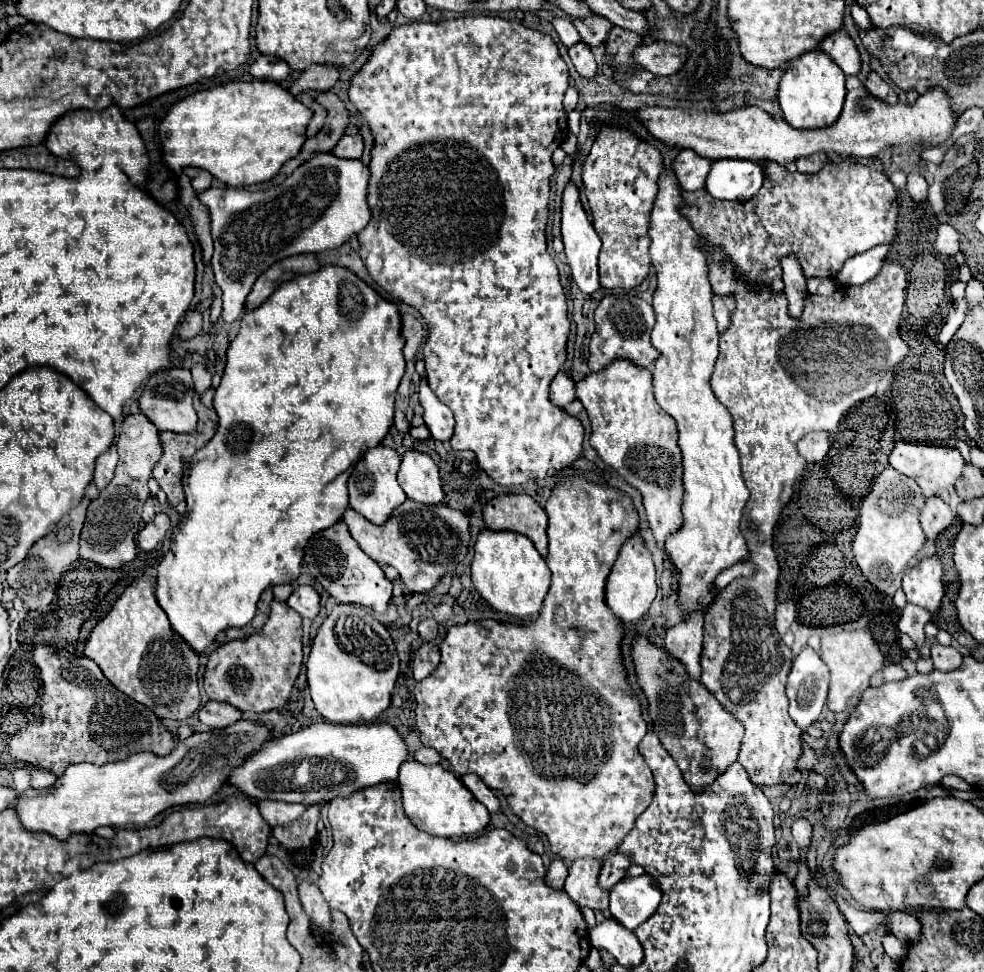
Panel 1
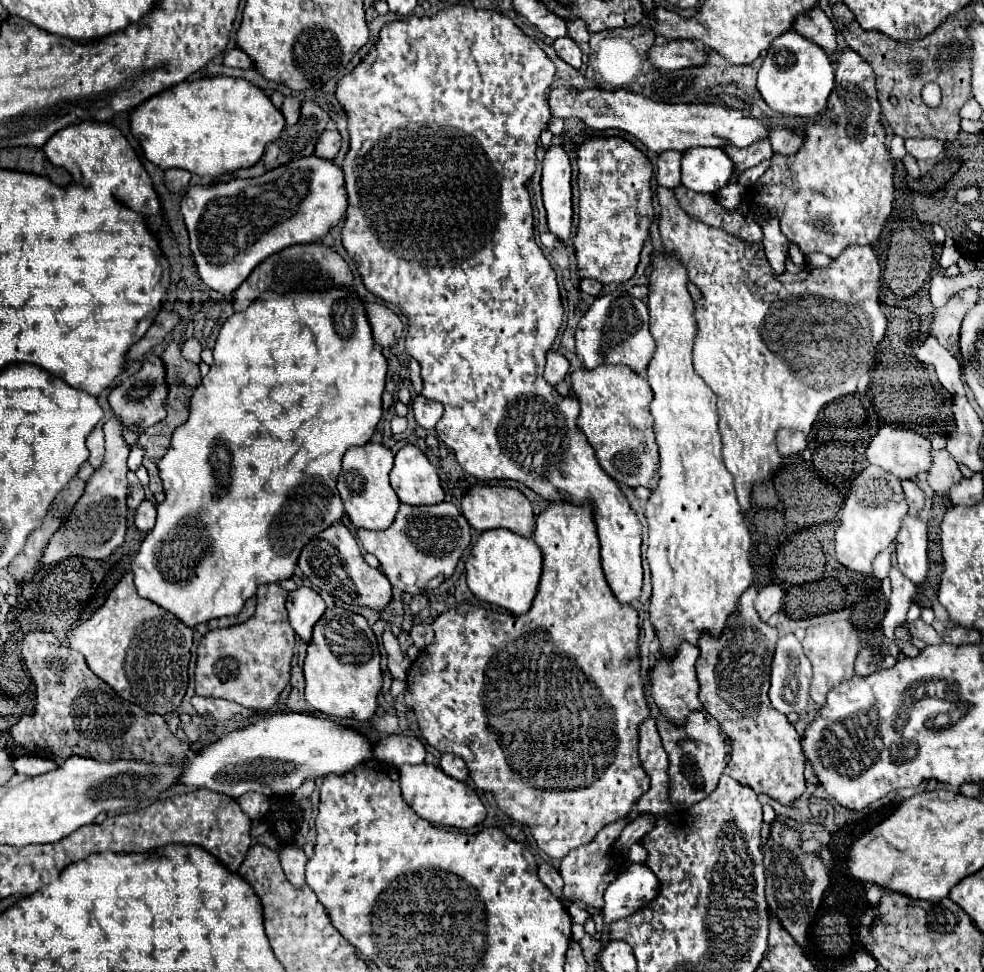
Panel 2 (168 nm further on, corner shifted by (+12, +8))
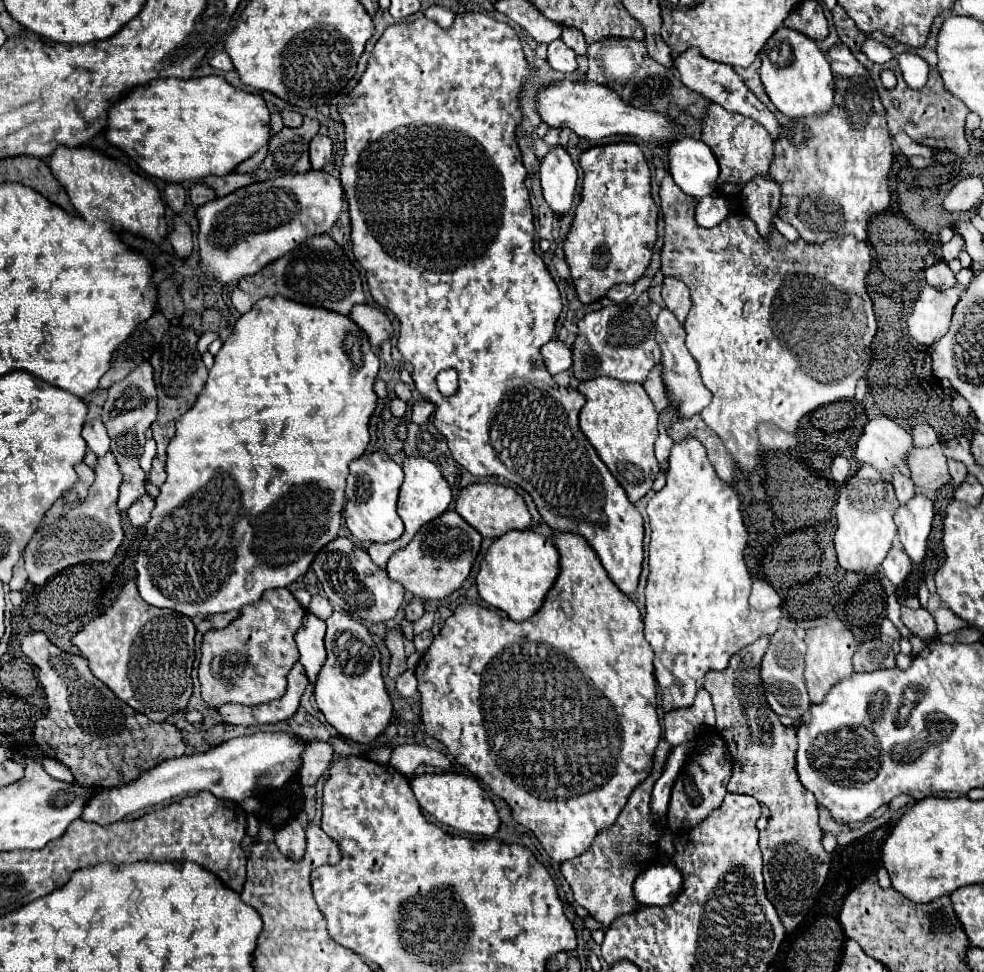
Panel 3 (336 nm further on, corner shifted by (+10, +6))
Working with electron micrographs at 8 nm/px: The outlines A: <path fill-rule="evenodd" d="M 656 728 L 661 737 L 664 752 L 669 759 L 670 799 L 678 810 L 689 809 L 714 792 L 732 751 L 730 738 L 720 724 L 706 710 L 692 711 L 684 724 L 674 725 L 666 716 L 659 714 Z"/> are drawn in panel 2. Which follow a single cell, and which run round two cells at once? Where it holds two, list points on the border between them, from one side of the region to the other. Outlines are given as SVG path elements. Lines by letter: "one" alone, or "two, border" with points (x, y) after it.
A: one

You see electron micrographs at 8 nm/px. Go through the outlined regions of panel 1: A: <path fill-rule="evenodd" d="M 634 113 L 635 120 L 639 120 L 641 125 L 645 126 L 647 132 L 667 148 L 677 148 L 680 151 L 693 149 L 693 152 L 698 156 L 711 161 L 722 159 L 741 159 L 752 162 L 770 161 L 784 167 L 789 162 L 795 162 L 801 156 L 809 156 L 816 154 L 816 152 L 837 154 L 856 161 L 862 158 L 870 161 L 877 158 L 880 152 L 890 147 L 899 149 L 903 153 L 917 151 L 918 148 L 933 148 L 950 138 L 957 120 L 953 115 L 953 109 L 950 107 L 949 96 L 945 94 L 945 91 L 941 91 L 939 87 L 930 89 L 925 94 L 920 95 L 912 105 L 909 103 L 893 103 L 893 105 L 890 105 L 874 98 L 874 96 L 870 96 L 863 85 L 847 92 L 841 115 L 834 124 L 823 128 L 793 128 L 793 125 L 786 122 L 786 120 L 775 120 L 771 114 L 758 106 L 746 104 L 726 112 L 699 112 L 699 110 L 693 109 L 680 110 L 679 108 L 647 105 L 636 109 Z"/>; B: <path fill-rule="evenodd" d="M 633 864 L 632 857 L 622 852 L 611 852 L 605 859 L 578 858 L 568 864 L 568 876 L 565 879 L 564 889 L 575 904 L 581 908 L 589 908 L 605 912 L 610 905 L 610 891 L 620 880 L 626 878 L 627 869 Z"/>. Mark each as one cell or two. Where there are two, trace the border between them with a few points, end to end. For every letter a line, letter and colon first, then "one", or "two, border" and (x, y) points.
A: one
B: two, border (603, 860), (599, 870), (598, 883), (609, 891)

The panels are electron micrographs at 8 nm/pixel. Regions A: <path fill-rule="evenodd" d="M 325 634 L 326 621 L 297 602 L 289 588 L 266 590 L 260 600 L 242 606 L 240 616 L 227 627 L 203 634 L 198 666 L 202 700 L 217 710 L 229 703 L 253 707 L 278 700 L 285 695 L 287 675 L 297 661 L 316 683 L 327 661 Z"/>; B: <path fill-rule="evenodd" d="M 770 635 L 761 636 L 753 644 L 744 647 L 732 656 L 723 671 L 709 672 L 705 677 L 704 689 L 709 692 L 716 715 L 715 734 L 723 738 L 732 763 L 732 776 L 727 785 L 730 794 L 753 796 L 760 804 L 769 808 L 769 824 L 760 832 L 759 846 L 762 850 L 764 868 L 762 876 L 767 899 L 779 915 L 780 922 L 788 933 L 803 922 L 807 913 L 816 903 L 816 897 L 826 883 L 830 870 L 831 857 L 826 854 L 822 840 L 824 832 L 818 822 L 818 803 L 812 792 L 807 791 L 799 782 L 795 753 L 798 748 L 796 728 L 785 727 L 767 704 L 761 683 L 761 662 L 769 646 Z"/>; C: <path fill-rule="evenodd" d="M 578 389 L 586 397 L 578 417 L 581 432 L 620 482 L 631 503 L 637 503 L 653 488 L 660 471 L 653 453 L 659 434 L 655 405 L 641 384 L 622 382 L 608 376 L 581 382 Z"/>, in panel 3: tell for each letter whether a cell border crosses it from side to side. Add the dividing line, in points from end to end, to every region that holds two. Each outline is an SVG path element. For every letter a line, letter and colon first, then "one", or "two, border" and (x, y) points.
A: two, border (307, 610), (294, 636), (299, 656), (298, 660)
B: one
C: one

